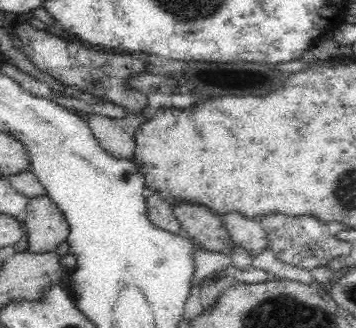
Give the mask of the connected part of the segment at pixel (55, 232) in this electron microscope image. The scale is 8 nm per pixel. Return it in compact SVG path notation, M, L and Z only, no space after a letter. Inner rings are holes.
M40 195L29 199L25 215L28 251L34 254L54 251L66 241L70 232L66 217L50 197Z

